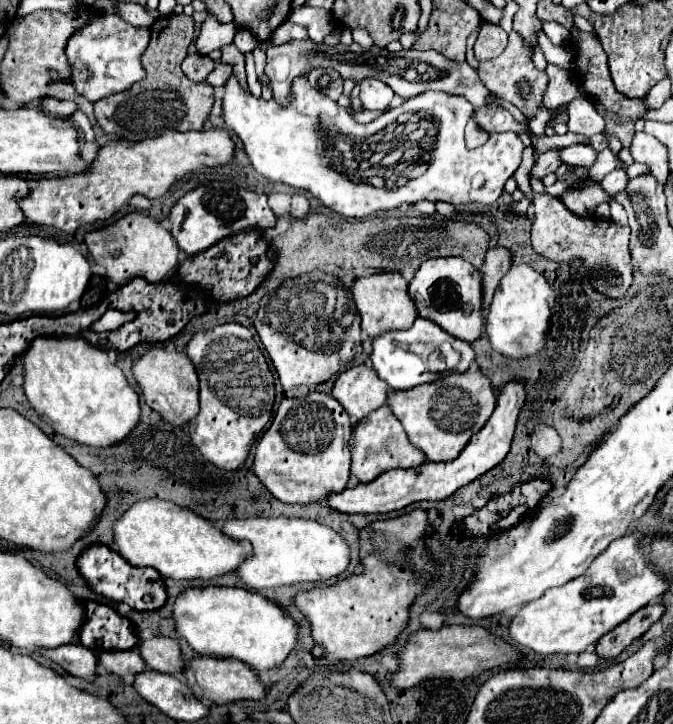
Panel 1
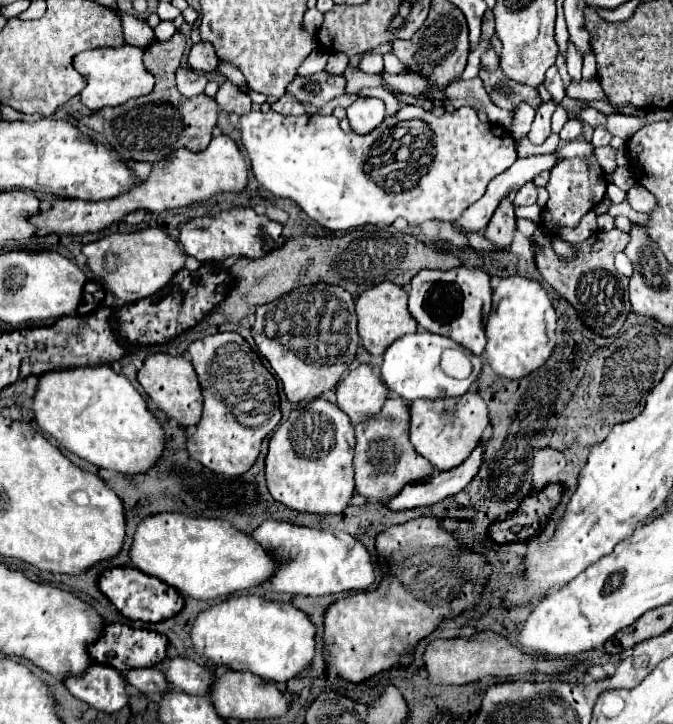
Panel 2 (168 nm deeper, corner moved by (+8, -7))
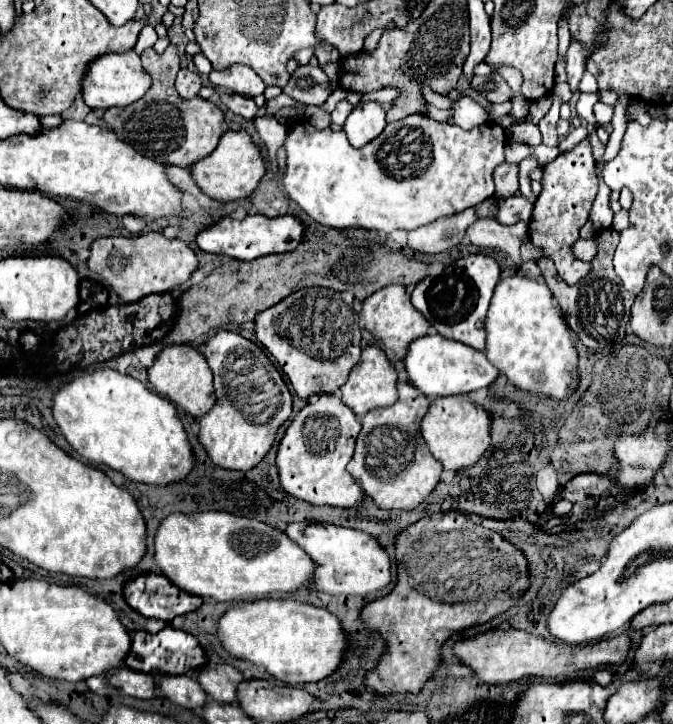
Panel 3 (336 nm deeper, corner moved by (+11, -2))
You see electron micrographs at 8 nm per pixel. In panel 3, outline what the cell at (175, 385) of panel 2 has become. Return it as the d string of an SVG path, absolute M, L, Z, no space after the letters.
M169 345L157 355L153 367L149 369L149 383L161 395L171 399L177 407L185 409L185 413L193 415L195 419L203 417L215 405L215 391L213 391L213 373L207 365L207 359L191 345Z

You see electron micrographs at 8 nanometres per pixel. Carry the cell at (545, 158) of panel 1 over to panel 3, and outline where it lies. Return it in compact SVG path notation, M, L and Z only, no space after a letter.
M513 195L501 203L501 211L497 213L497 221L501 225L515 225L519 221L531 219L533 205L523 195Z

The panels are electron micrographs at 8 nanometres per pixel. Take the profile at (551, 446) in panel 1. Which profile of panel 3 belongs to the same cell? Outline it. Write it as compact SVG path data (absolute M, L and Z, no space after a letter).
M547 465L547 467L543 467L537 473L537 489L543 495L545 503L551 505L553 499L555 499L555 495L559 493L559 483L557 483L557 475L555 475L553 465Z

